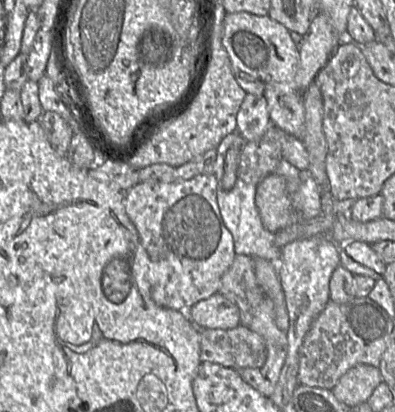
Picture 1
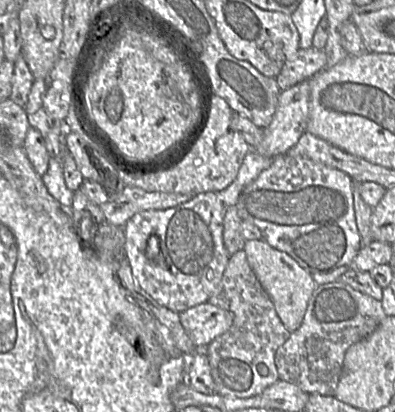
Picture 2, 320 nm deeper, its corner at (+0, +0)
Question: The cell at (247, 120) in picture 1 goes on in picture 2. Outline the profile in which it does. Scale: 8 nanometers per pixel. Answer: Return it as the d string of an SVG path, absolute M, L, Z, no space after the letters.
M313 46L308 49L300 48L294 58L287 61L277 75L277 85L281 91L287 90L323 70L326 63L324 49L319 50Z

